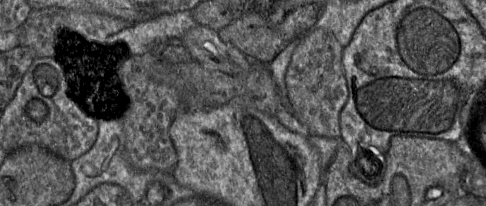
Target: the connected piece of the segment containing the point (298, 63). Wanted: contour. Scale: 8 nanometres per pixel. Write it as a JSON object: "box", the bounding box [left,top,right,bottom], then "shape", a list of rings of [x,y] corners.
{"box":[285,28,348,139],"shape":[[[324,28],[312,29],[304,34],[295,48],[285,74],[285,83],[294,115],[305,125],[310,135],[340,139],[340,113],[348,99],[348,87],[342,65],[343,47],[334,34]]]}

